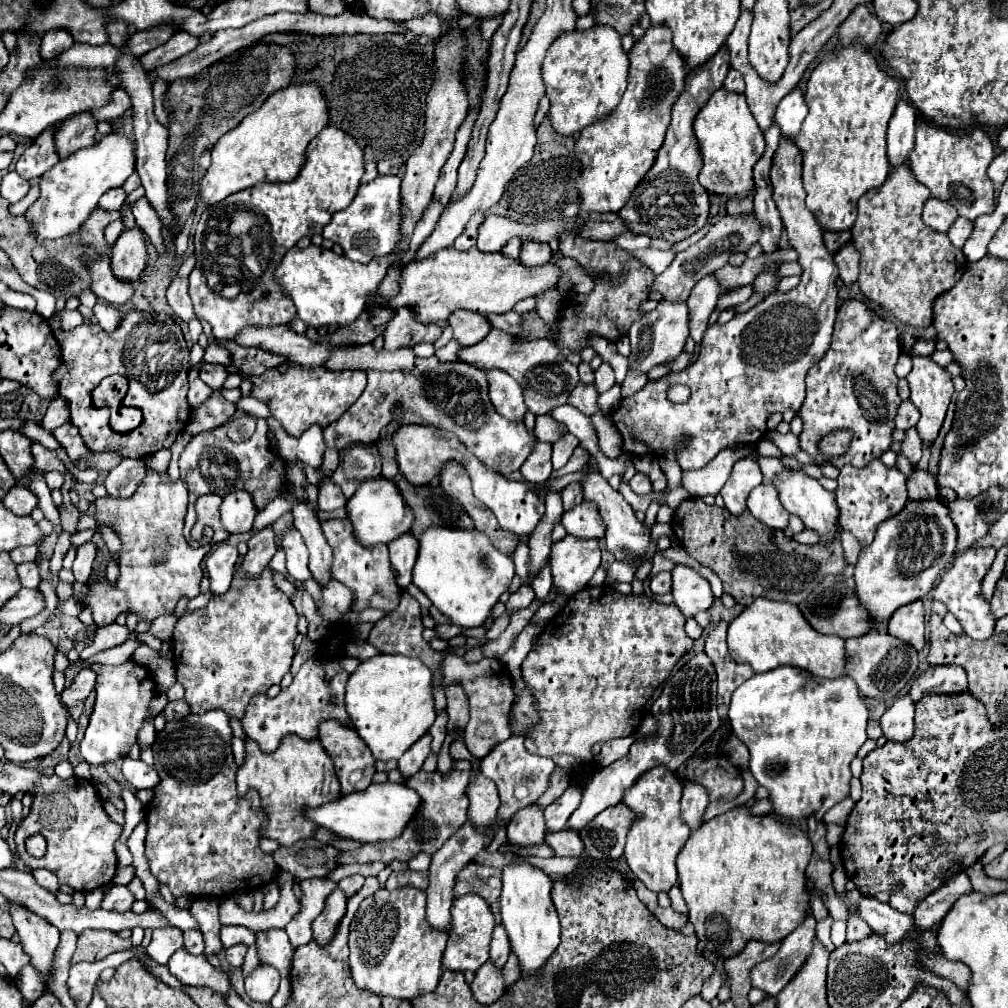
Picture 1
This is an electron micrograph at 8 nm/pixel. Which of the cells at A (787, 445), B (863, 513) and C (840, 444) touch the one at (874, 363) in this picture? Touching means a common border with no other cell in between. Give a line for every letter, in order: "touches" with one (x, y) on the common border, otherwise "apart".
A: touches (797, 442)
B: touches (859, 467)
C: touches (827, 434)

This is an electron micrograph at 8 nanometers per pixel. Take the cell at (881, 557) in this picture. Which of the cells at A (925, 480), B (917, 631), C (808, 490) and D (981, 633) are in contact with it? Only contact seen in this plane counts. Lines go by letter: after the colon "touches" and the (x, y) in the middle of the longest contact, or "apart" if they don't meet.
A: touches (923, 498)
B: touches (903, 605)
C: apart
D: touches (940, 576)

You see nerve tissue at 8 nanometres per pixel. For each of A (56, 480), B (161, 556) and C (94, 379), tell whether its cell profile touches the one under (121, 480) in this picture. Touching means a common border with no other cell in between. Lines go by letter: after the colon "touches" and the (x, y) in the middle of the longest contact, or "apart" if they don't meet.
A: apart
B: touches (133, 492)
C: touches (132, 457)

